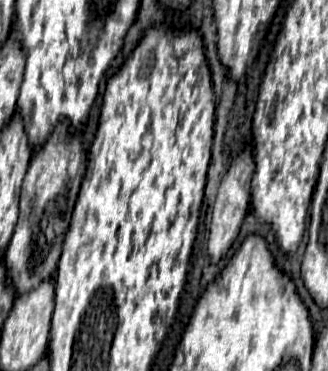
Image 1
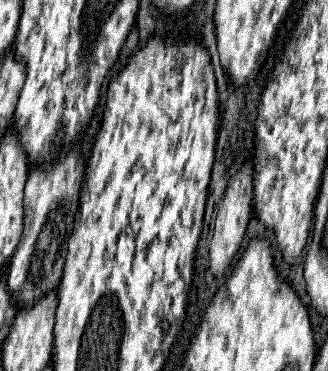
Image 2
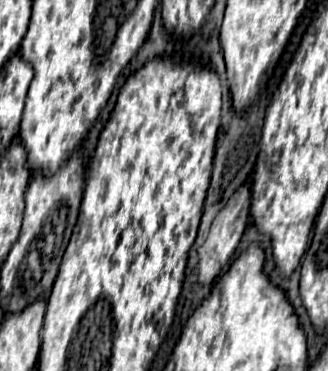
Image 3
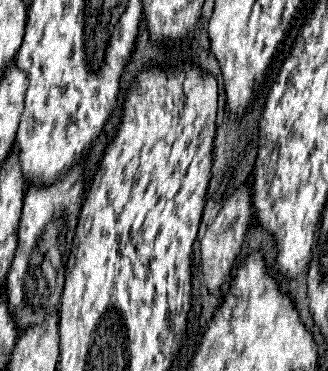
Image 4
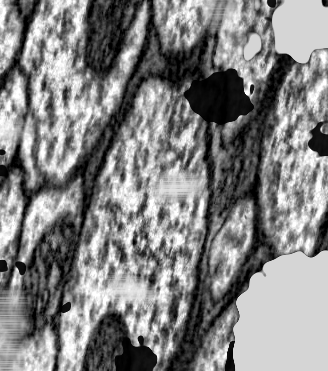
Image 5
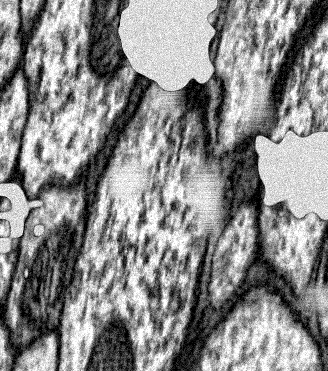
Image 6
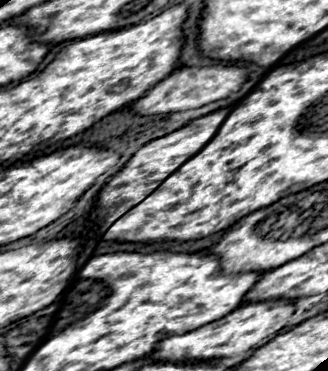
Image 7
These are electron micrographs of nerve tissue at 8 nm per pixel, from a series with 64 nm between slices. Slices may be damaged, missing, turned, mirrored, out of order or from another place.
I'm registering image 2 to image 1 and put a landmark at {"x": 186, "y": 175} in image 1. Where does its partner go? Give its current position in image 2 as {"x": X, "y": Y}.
{"x": 188, "y": 174}

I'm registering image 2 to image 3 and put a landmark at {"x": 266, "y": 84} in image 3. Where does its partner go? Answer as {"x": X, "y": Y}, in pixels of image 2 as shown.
{"x": 261, "y": 78}

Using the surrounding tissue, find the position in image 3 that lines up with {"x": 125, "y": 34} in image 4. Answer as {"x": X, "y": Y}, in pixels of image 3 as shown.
{"x": 139, "y": 35}

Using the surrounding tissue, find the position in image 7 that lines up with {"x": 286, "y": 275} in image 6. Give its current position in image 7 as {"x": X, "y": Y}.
{"x": 171, "y": 39}

